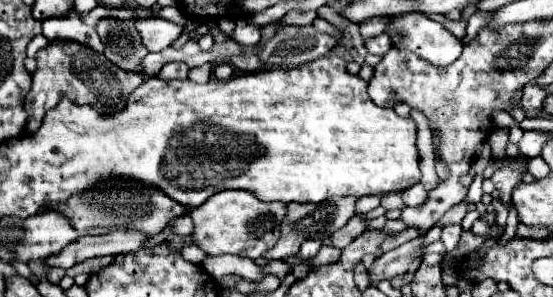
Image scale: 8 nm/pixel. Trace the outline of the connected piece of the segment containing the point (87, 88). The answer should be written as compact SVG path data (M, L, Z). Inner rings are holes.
M52 41L46 49L36 53L36 71L32 73L32 87L26 95L24 109L28 113L24 133L32 135L40 129L42 117L48 109L56 107L60 95L70 95L70 99L78 105L124 105L128 95L144 81L140 73L122 71L114 63L110 63L104 55L92 51L86 45L72 41Z

